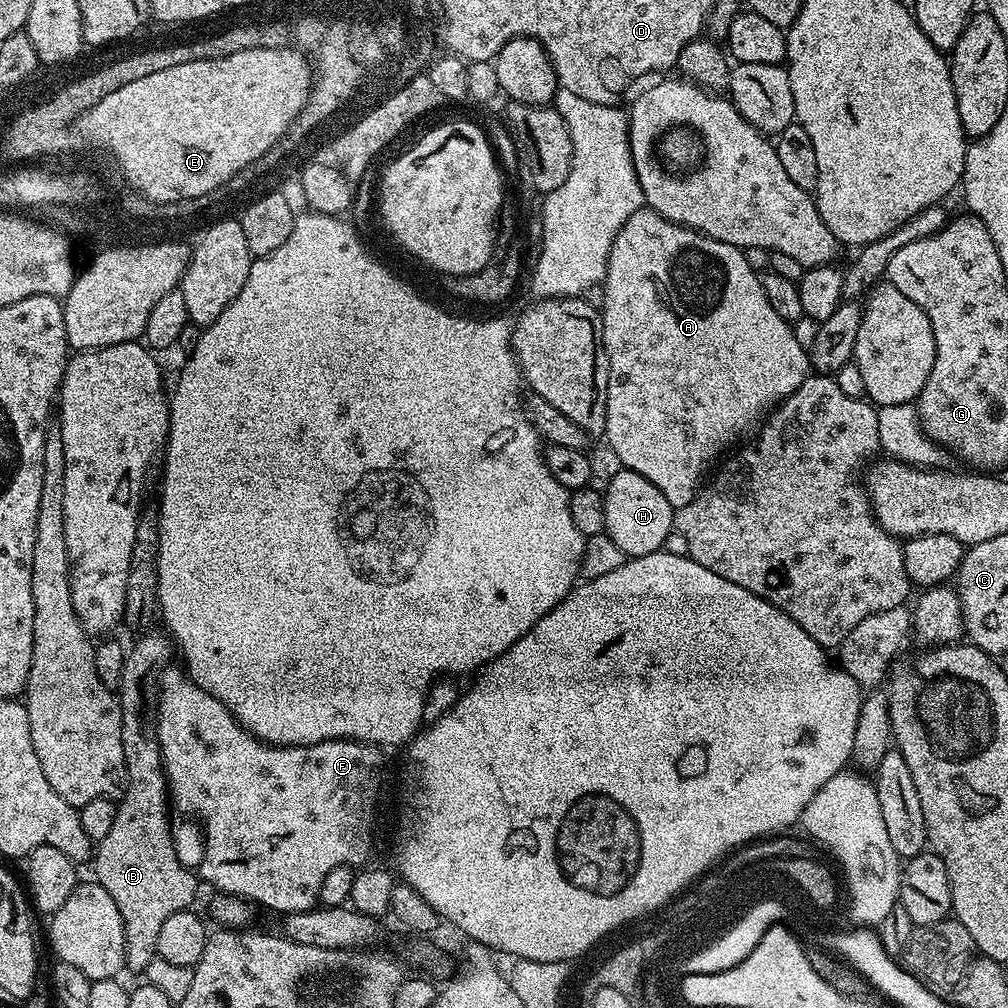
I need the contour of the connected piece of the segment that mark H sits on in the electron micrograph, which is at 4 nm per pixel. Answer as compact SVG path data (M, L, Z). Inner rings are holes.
M619 470L608 480L608 489L603 489L604 531L625 557L645 556L663 549L666 536L674 530L674 510L666 502L666 494L654 486L642 474Z

